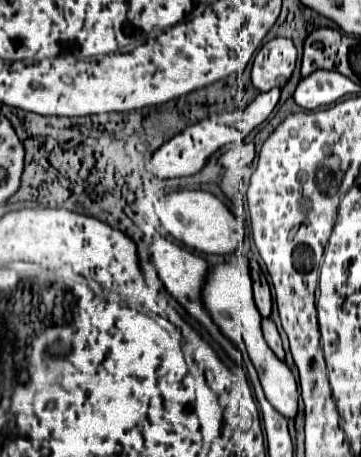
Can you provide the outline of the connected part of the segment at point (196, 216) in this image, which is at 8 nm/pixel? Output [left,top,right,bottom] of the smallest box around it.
[156,191,244,255]

